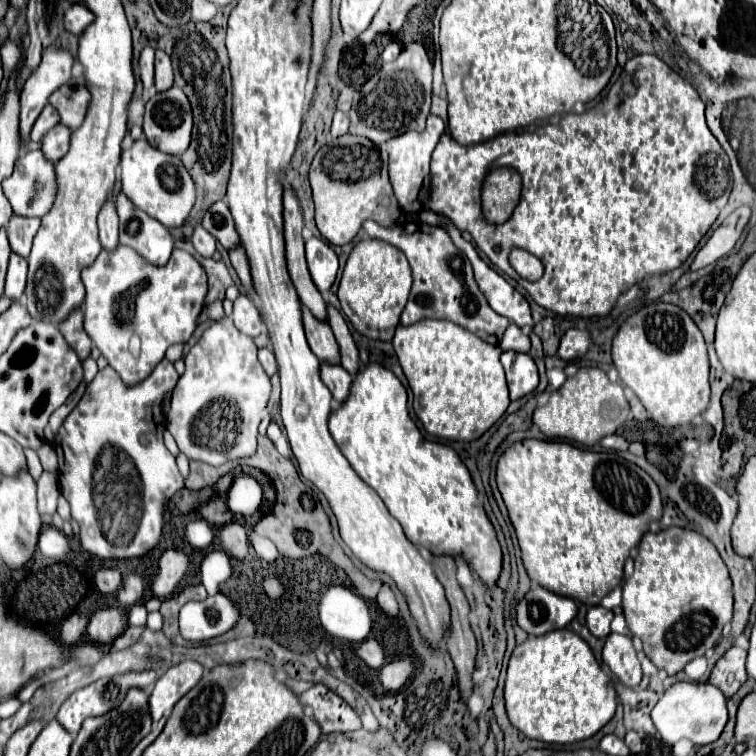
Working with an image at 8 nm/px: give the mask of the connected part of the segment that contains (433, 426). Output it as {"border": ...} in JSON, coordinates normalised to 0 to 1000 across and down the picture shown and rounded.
{"border":[[[560,422],[541,433],[528,430],[520,446],[520,459],[549,525],[546,544],[567,575],[594,583],[626,583],[634,581],[671,544],[673,520],[668,493],[660,480],[660,456],[647,456],[639,448],[628,446],[623,438],[602,433],[594,425]]]}

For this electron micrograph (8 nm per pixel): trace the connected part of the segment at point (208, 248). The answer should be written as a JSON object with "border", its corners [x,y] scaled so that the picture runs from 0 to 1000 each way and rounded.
{"border":[[[258,300],[258,308],[253,313],[253,321],[261,329],[261,335],[266,335],[269,340],[282,340],[282,335],[287,332],[284,313],[276,306],[271,306],[269,300]]]}

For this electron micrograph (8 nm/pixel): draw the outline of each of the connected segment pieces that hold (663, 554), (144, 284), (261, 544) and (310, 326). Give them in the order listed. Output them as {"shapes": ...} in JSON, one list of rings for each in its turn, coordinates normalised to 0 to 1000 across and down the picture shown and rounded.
{"shapes":[[[[901,697],[874,700],[872,705],[853,705],[845,718],[845,731],[840,737],[840,755],[824,771],[824,813],[835,840],[851,848],[853,866],[885,893],[901,888],[914,872],[933,866],[943,858],[951,845],[956,827],[967,821],[970,811],[970,784],[967,766],[956,739],[951,737],[946,721],[935,710]]],[[[155,324],[152,332],[136,329],[126,348],[110,356],[107,366],[115,382],[110,401],[112,438],[165,509],[187,507],[213,480],[226,456],[250,451],[276,385],[266,348],[237,329],[229,332],[218,353],[205,353],[179,329]]],[[[335,705],[335,708],[332,708],[332,721],[337,724],[340,734],[343,734],[345,739],[356,742],[356,745],[361,745],[361,742],[369,737],[369,729],[366,729],[366,724],[364,724],[364,721],[361,721],[356,713],[351,713],[351,710],[343,710],[340,705]]],[[[401,403],[401,433],[403,433],[403,443],[411,464],[425,478],[448,480],[448,456],[438,440],[435,427],[414,419],[414,414],[403,403]]]]}

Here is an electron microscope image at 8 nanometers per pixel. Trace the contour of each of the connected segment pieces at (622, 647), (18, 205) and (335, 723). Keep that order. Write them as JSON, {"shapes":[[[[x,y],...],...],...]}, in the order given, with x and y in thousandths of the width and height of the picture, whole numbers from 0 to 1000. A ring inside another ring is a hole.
{"shapes":[[[[808,837],[798,856],[798,877],[808,885],[808,890],[829,909],[843,909],[848,901],[848,880],[843,872],[843,861],[837,858],[835,843]]],[[[38,200],[28,205],[20,216],[20,226],[15,234],[4,239],[4,255],[12,263],[17,282],[30,287],[57,287],[62,276],[67,276],[73,258],[75,258],[75,234],[73,234],[73,218],[65,213],[57,200]]],[[[414,906],[401,917],[401,927],[414,938],[417,954],[425,959],[427,970],[456,970],[478,964],[478,954],[464,933],[459,933],[459,927],[454,927],[430,906]]]]}

